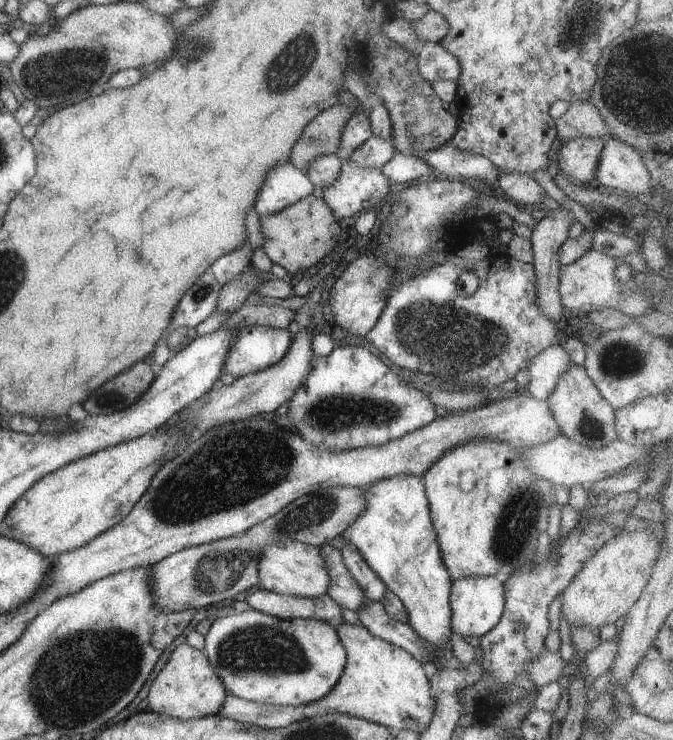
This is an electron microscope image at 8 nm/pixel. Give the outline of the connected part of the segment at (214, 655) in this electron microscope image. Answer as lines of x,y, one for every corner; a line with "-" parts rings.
254,609
220,619
213,617
203,651
228,695
264,706
296,707
316,702
336,686
346,666
346,651
332,624
310,618
282,620

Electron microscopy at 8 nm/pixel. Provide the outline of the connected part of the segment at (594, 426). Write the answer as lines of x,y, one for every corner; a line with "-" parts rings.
572,362
570,368
560,376
554,392
550,392
546,402
560,426
561,434
578,444
600,449
618,439
615,429
616,409
598,392
584,366

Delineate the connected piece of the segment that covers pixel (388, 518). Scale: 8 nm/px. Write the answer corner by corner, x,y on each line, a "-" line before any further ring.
401,475
375,481
363,490
365,509
345,530
338,543
351,545
402,601
408,620
418,638
432,648
451,644
450,592
453,580
444,565
433,528
429,501
422,478

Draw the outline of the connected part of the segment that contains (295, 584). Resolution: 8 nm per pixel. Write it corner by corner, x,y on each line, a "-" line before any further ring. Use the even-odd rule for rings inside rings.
288,539
267,547
259,563
260,586
264,590
298,596
298,598
316,598
327,593
330,578
327,563
318,547
312,547
294,539

